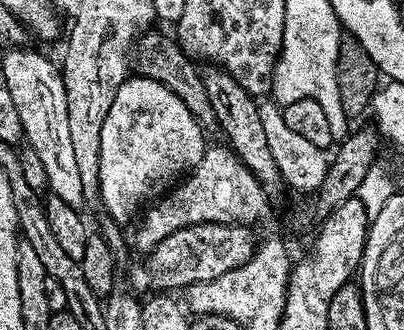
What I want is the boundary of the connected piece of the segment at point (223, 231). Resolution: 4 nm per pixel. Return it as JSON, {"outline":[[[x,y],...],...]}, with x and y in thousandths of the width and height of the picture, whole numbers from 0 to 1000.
{"outline":[[[540,676],[478,679],[428,700],[364,767],[359,800],[347,794],[319,818],[319,876],[342,891],[431,885],[436,873],[455,879],[465,864],[530,852],[621,785],[634,748],[624,703],[616,682]]]}

